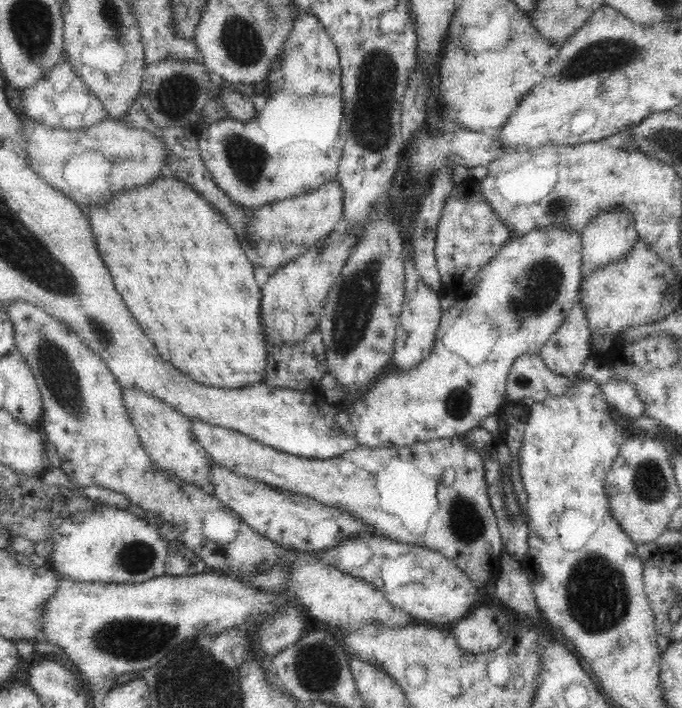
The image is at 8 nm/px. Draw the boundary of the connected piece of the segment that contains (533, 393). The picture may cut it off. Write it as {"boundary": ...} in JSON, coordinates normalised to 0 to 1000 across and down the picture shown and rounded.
{"boundary":[[[768,500],[749,518],[740,561],[748,566],[780,562],[795,568],[830,556],[843,542],[842,532],[808,525],[790,501]]]}

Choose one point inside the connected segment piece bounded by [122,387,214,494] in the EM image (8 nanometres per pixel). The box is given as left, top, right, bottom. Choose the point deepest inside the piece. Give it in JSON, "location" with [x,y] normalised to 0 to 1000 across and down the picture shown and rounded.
{"location":[245,616]}

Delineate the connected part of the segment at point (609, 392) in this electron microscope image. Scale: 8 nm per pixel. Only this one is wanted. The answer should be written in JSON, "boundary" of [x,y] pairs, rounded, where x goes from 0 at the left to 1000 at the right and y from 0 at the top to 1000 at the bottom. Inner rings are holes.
{"boundary":[[[894,535],[881,549],[886,566],[903,586],[933,592],[947,585],[944,568],[935,561],[927,540]]]}

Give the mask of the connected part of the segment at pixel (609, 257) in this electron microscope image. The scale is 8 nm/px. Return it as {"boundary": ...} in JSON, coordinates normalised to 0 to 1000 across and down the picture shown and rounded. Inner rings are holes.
{"boundary":[[[909,294],[908,299],[881,301],[874,308],[868,308],[862,321],[852,328],[855,393],[868,387],[871,381],[877,381],[880,376],[889,376],[889,373],[897,373],[897,370],[918,364],[918,359],[930,350],[930,342],[935,336],[937,331],[931,323],[925,299]]]}

